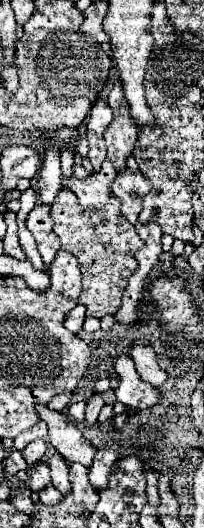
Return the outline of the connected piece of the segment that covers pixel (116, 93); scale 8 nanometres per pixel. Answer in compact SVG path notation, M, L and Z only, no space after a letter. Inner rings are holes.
M120 81L114 83L108 95L108 105L114 111L114 121L106 129L104 141L108 147L108 159L114 165L114 169L120 173L126 169L128 157L134 155L134 145L138 139L136 125L132 125L132 121L128 119L128 103L124 103Z

